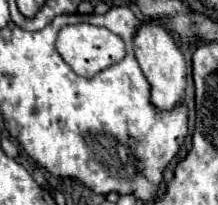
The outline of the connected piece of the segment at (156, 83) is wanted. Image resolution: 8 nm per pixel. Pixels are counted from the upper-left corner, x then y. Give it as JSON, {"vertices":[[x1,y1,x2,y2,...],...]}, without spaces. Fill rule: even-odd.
{"vertices":[[140,21,134,35,134,53,142,73,152,87,152,105,158,109,172,109,176,103,180,103,186,89,186,59,174,43,172,35,164,27,160,27,158,21]]}

